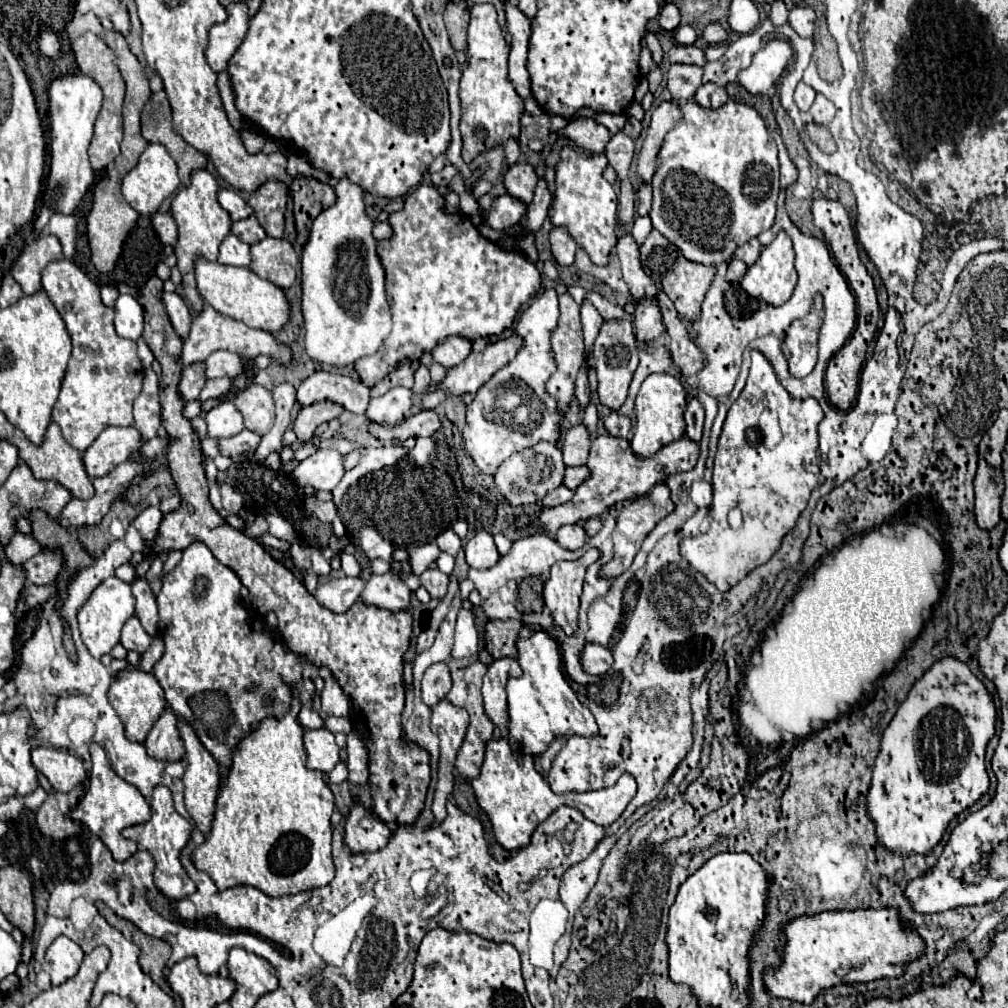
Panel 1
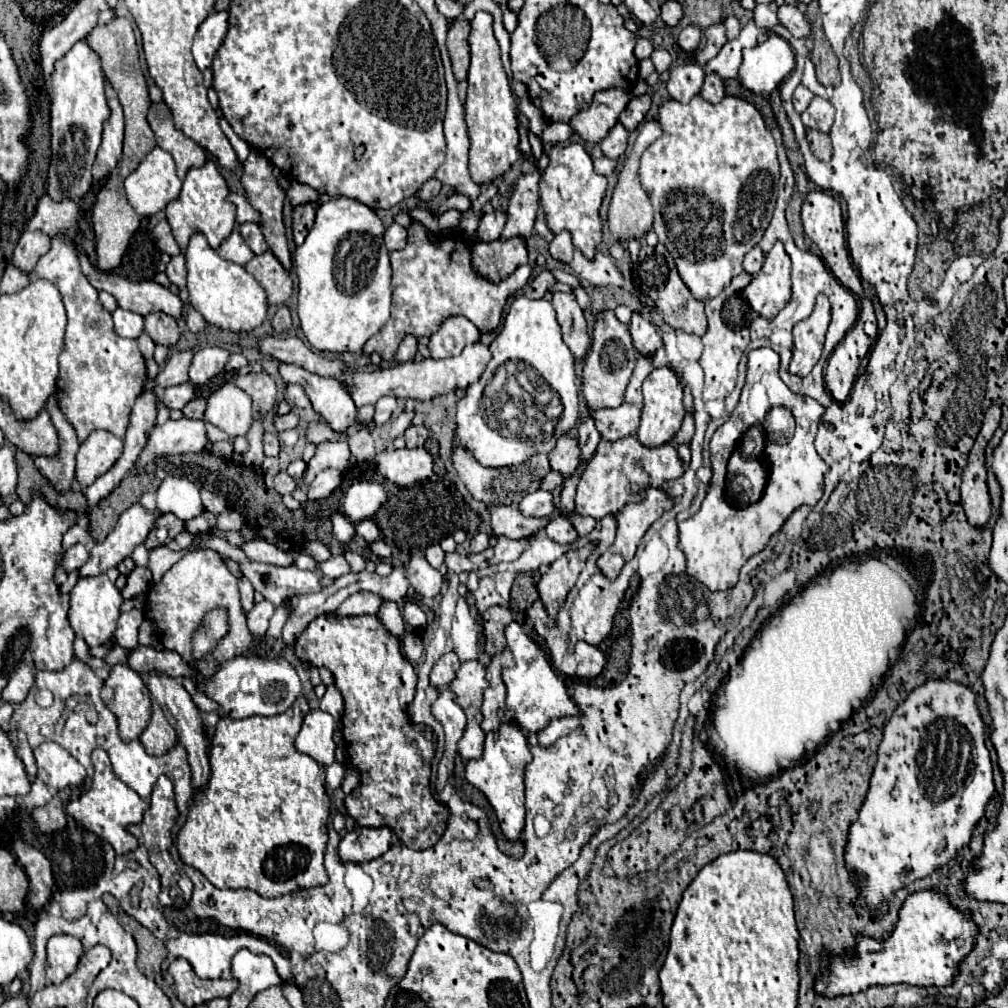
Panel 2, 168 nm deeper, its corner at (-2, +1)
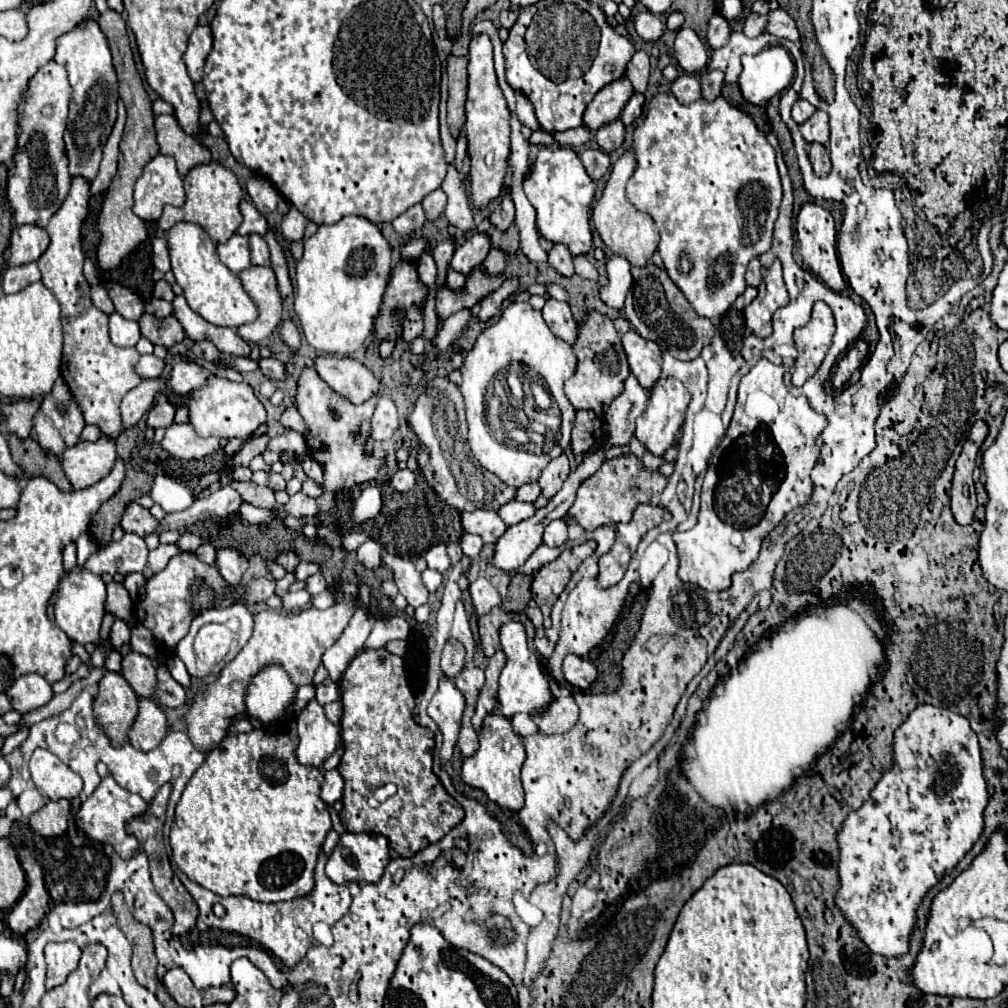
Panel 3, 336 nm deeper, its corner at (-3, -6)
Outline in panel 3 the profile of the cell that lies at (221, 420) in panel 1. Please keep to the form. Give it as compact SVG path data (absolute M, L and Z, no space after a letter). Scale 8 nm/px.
M211 375L203 387L191 393L187 409L189 409L189 425L193 425L195 433L201 437L211 435L219 439L247 437L267 419L265 405L261 403L261 399L257 397L257 393L249 383L237 383L217 375Z

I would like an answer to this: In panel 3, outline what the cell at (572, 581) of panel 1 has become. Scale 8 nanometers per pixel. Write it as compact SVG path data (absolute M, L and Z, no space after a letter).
M561 557L543 565L531 585L531 593L533 593L533 601L539 605L539 609L543 611L545 617L545 627L551 627L551 607L557 601L557 597L561 595L561 591L565 589L565 585L569 583L573 571L569 569L569 563L565 563Z

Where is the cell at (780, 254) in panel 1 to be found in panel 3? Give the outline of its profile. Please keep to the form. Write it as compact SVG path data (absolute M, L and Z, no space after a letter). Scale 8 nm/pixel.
M775 263L765 271L763 283L759 285L757 297L743 309L745 325L753 331L753 335L765 339L773 333L771 317L773 313L789 303L789 295L781 277L781 263Z

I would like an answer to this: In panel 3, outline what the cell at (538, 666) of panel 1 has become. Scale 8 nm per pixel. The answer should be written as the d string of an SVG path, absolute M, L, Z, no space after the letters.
M509 621L509 623L501 625L499 639L501 639L501 649L507 655L507 665L503 667L501 677L499 677L499 691L497 691L499 707L495 707L495 713L497 715L515 715L517 713L533 715L537 709L541 709L545 703L551 701L551 691L549 691L547 677L539 667L537 657L527 647L527 635L525 635L523 623Z

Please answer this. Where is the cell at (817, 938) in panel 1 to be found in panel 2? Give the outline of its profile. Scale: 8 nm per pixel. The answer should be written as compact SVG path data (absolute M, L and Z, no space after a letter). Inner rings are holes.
M922 890L910 894L900 912L894 930L888 938L878 940L872 936L856 934L856 944L840 954L830 954L824 970L814 978L814 992L824 998L858 994L870 986L912 984L912 986L946 986L954 978L960 960L972 948L974 922L966 920L950 902L936 890ZM964 942L962 946L958 944Z

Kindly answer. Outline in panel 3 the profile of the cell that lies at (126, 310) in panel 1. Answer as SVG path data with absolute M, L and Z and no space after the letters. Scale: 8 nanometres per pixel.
M115 311L109 315L109 337L117 347L135 347L141 339L139 323L125 319Z

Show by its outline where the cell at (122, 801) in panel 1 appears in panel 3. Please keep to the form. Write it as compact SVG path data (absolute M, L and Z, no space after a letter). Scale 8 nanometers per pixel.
M99 763L97 769L99 769L99 775L101 775L101 785L81 803L81 809L75 817L75 823L95 841L109 841L113 845L113 849L117 849L119 857L131 859L133 853L139 849L139 841L135 839L135 835L127 833L125 825L131 817L141 815L147 809L147 803L139 795L135 795L135 793L123 789L121 785L117 785L117 781L111 777L109 769L103 763Z

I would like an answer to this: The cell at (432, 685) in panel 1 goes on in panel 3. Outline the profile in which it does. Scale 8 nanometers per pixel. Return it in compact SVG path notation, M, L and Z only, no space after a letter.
M449 639L441 653L441 669L449 679L455 679L455 675L465 665L465 647L457 639Z

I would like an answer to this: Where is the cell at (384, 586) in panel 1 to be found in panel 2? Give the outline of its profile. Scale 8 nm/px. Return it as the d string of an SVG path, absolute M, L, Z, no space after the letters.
M360 592L348 596L336 610L340 616L362 616L362 614L378 614L380 606L384 604L384 598L372 592Z

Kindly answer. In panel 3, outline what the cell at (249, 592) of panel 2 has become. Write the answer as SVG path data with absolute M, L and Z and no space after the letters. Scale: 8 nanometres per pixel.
M229 547L227 549L217 549L217 563L215 563L215 567L217 567L217 571L221 573L221 577L227 583L231 583L231 585L241 583L241 577L245 573L247 565L249 565L247 559L239 551L229 549Z

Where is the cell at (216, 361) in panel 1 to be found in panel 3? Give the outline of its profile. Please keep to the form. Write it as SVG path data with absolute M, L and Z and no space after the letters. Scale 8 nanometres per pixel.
M177 361L169 373L169 389L177 395L187 395L193 389L205 385L205 377L209 377L211 369L197 365L197 363L183 363Z

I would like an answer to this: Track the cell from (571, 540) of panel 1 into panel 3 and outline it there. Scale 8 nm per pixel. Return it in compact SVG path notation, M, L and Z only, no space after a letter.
M557 519L557 521L551 521L547 527L545 527L545 533L543 533L543 543L549 545L549 547L559 547L567 541L567 523L563 519Z

